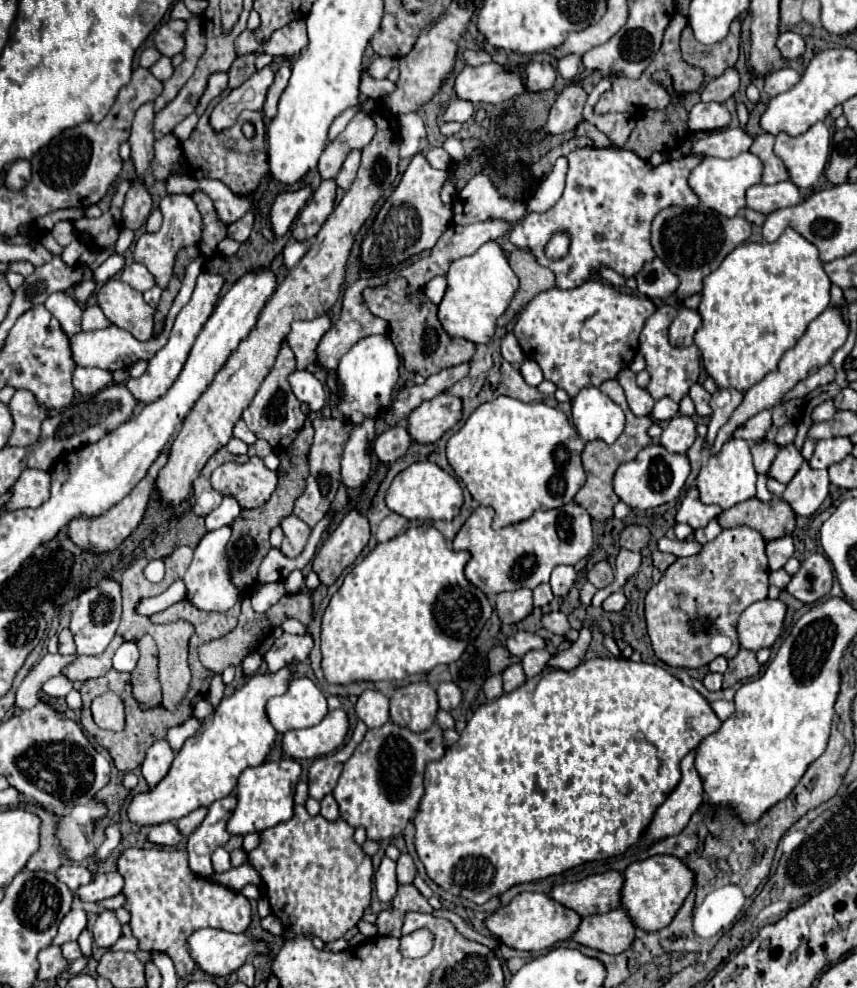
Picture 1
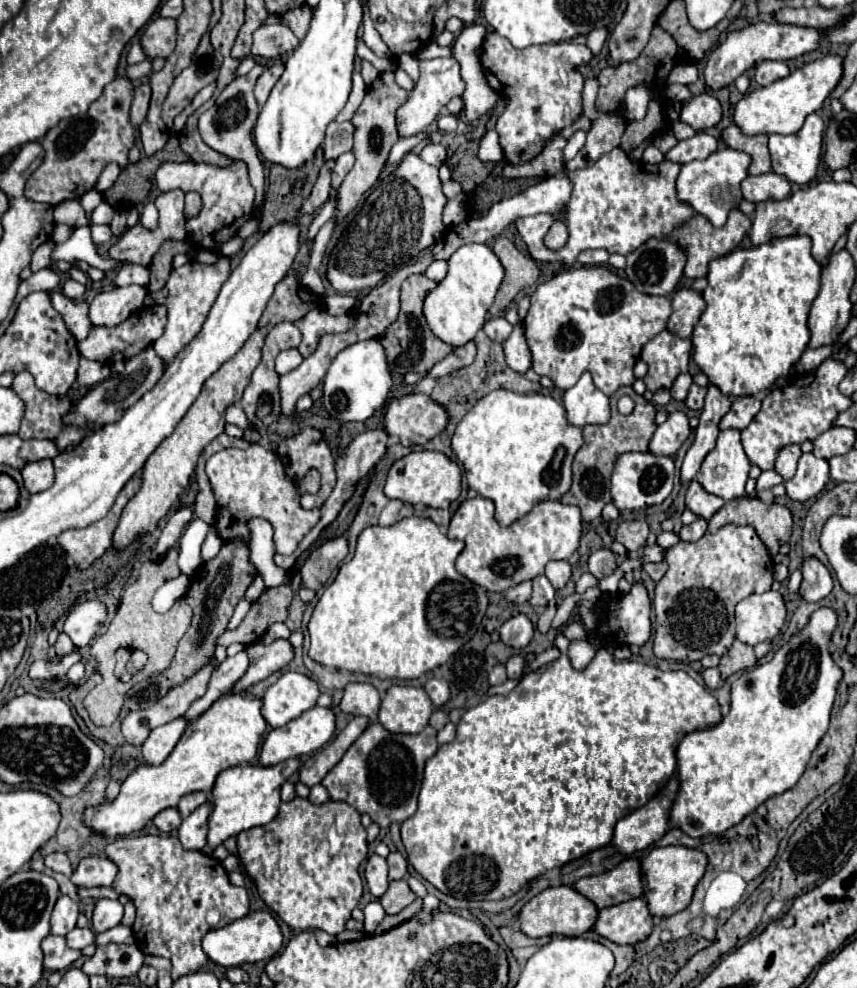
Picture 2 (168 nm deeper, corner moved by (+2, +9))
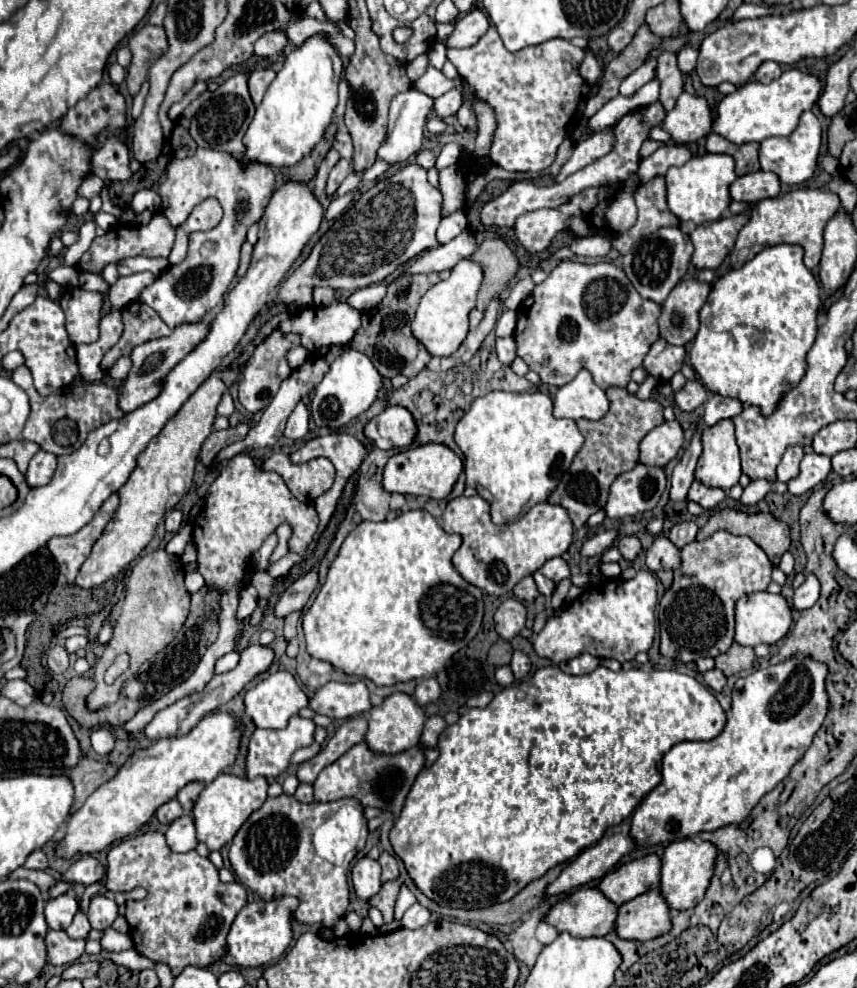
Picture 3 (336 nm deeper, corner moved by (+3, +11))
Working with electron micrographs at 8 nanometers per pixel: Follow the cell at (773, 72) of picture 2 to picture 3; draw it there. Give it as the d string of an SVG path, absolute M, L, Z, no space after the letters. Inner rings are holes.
M765 61L759 65L759 69L755 71L755 79L761 83L769 83L773 79L777 79L781 75L781 69L775 61Z

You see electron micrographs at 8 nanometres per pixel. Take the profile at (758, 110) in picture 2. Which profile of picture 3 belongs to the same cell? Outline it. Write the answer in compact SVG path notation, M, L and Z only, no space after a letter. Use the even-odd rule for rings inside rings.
M799 69L785 71L779 79L763 85L749 81L737 87L735 93L725 95L717 105L717 117L713 121L713 133L725 137L735 145L763 141L767 137L787 137L797 127L799 115L809 111L821 93L821 81L815 75L801 73Z

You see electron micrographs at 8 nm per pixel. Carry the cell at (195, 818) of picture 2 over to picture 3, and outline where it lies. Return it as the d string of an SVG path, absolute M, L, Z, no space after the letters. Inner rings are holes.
M183 815L179 819L175 819L169 829L167 829L167 845L171 851L175 853L187 853L191 849L197 847L197 837L195 837L195 829L193 829L193 819L189 815Z

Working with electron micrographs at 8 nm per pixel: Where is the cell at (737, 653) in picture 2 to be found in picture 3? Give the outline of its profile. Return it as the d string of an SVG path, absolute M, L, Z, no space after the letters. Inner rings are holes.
M733 643L725 653L719 653L715 657L715 667L721 669L727 677L731 677L739 671L745 671L745 669L751 669L753 663L755 663L753 649L737 645L737 643Z

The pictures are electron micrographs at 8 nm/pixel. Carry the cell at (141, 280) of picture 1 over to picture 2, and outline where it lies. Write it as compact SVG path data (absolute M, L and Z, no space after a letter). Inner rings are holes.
M124 263L120 269L118 269L118 275L116 275L116 285L148 285L148 269L142 267L142 265L136 265L136 263Z

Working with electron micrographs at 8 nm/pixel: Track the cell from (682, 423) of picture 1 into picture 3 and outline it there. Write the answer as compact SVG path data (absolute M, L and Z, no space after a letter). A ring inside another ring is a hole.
M665 421L663 425L659 425L657 429L651 429L643 437L643 441L639 445L639 463L647 465L647 467L665 467L677 455L677 451L681 449L681 445L683 445L681 425L677 421Z

